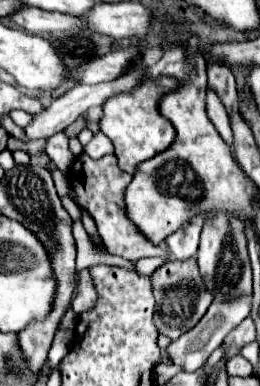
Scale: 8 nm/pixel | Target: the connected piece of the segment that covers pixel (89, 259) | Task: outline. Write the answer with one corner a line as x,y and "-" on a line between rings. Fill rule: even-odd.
78,220
73,222
72,233
77,248
76,287
78,284
78,272
97,264
116,265
135,271
135,265
133,262
129,262
119,256
111,255
106,250
97,250
91,243
90,237
84,229
81,221

